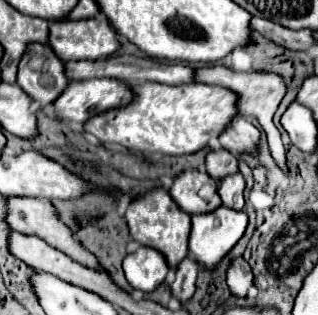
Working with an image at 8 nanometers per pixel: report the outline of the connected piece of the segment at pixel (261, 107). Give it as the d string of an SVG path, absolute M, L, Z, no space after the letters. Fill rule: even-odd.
M203 66L203 68L197 68L197 82L203 82L203 84L215 84L215 86L223 86L223 88L229 88L233 92L237 92L239 96L239 112L241 114L253 114L259 124L263 126L265 134L267 134L267 142L269 142L269 150L273 154L273 158L281 164L281 168L285 168L285 146L281 142L281 136L277 132L277 128L273 126L271 118L279 106L279 102L283 100L285 92L287 92L287 86L285 86L285 80L275 74L275 72L237 72L233 68L227 68L227 66Z

